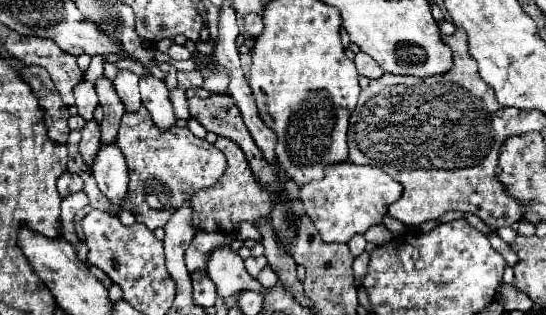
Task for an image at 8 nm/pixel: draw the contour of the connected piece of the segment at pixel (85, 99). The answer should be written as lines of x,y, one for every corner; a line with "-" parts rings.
86,80
78,82
78,86
74,88
74,98
76,98
78,114
84,120
90,120
94,116
96,106
100,104
98,102
98,96
96,96
96,90
94,90
94,84
92,82
86,82

